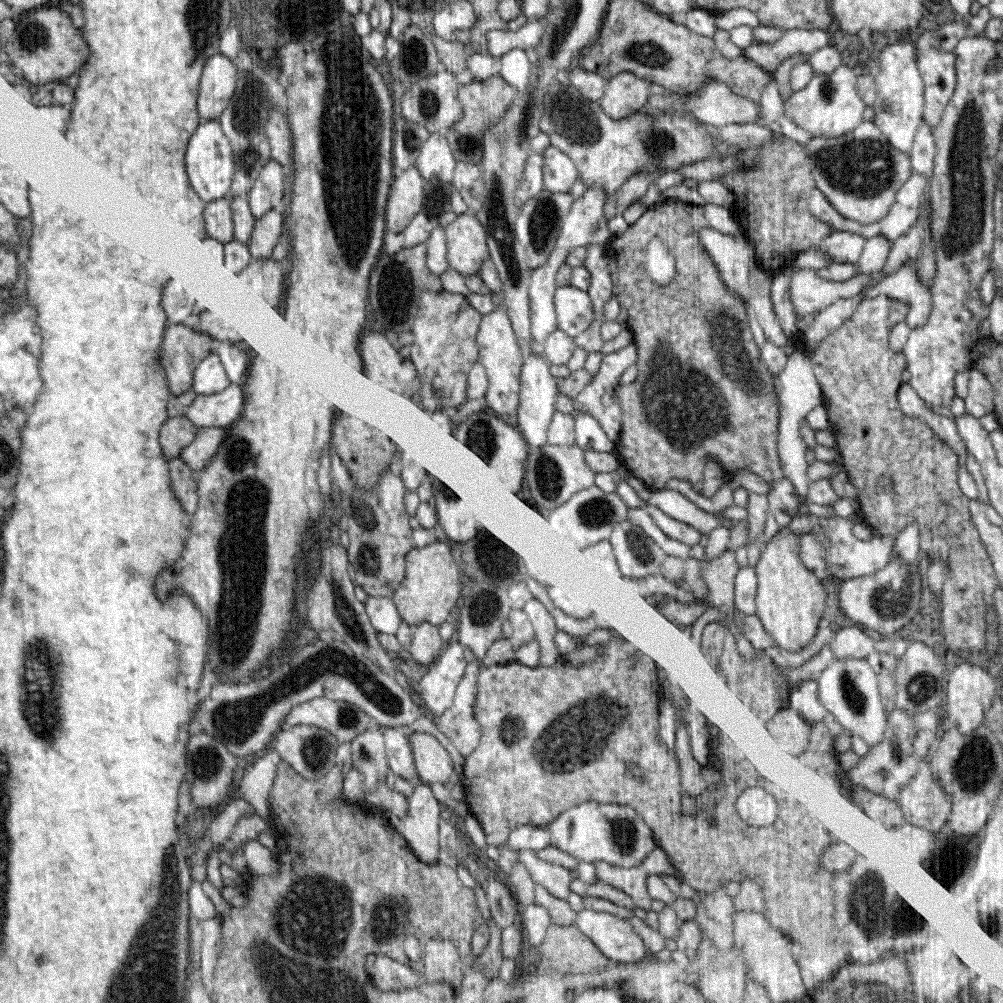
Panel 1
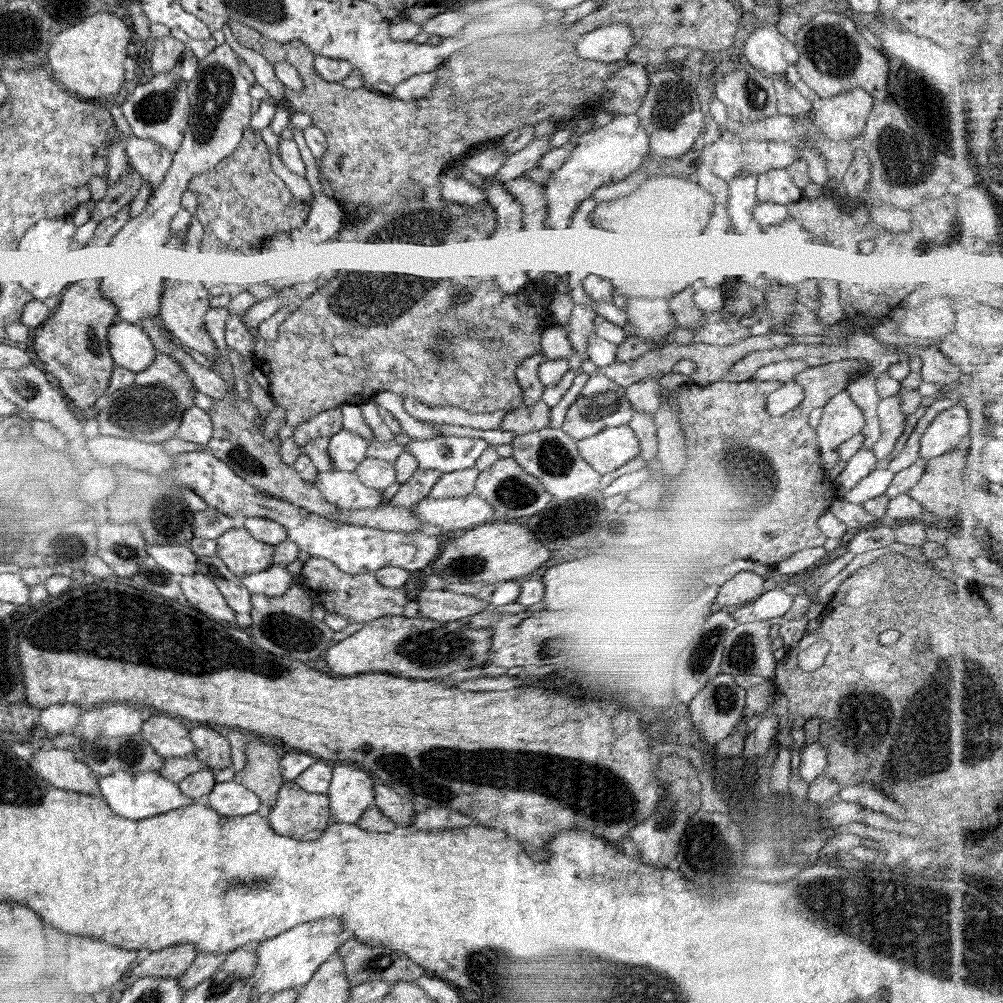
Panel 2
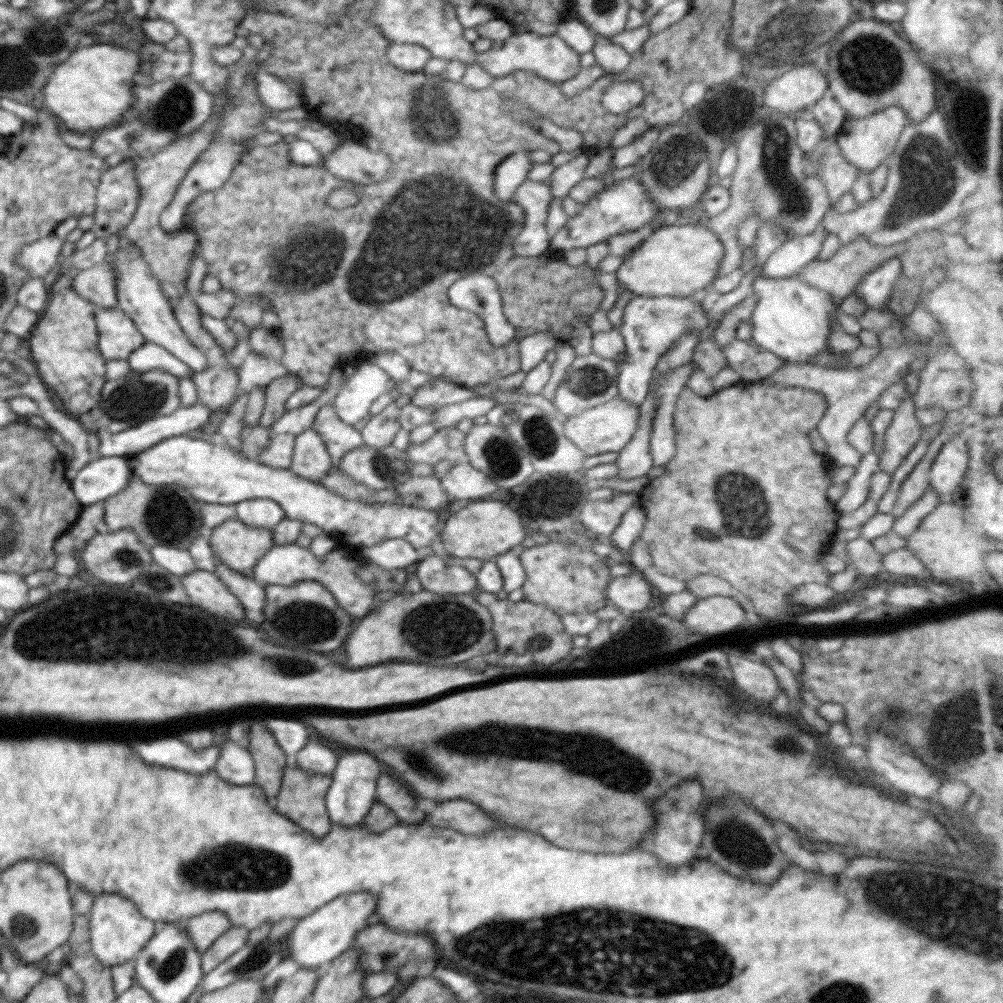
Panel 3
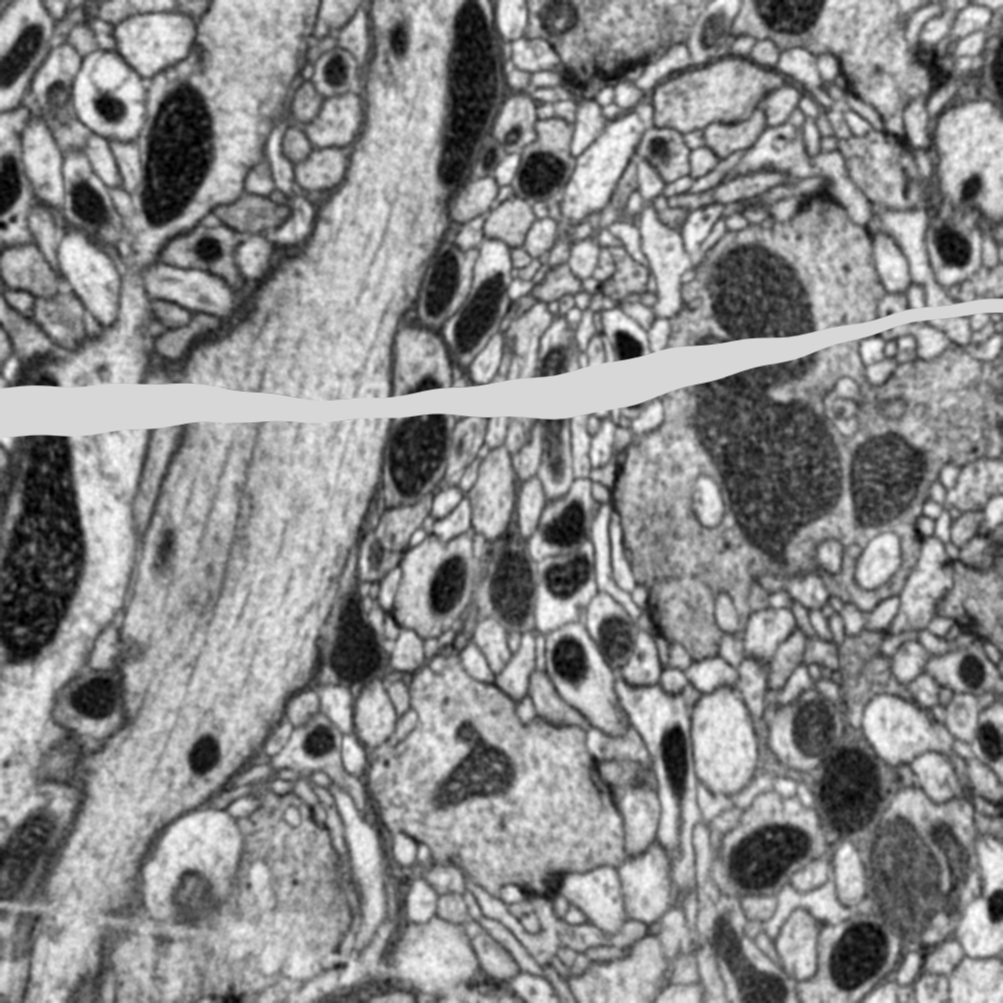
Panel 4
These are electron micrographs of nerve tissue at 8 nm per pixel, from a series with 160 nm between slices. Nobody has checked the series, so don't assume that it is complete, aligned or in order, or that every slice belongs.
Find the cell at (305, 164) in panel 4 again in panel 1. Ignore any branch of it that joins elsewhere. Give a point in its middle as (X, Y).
(266, 230)

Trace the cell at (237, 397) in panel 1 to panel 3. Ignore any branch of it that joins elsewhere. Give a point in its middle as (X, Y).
(352, 794)

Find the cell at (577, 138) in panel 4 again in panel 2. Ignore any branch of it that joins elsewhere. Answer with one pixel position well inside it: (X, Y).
(101, 481)

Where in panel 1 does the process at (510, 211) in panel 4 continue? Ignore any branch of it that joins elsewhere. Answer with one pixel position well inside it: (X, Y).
(467, 250)

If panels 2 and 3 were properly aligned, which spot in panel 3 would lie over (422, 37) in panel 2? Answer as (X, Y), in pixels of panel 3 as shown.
(492, 41)

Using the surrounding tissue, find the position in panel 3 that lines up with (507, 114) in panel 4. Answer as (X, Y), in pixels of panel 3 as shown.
(114, 574)

